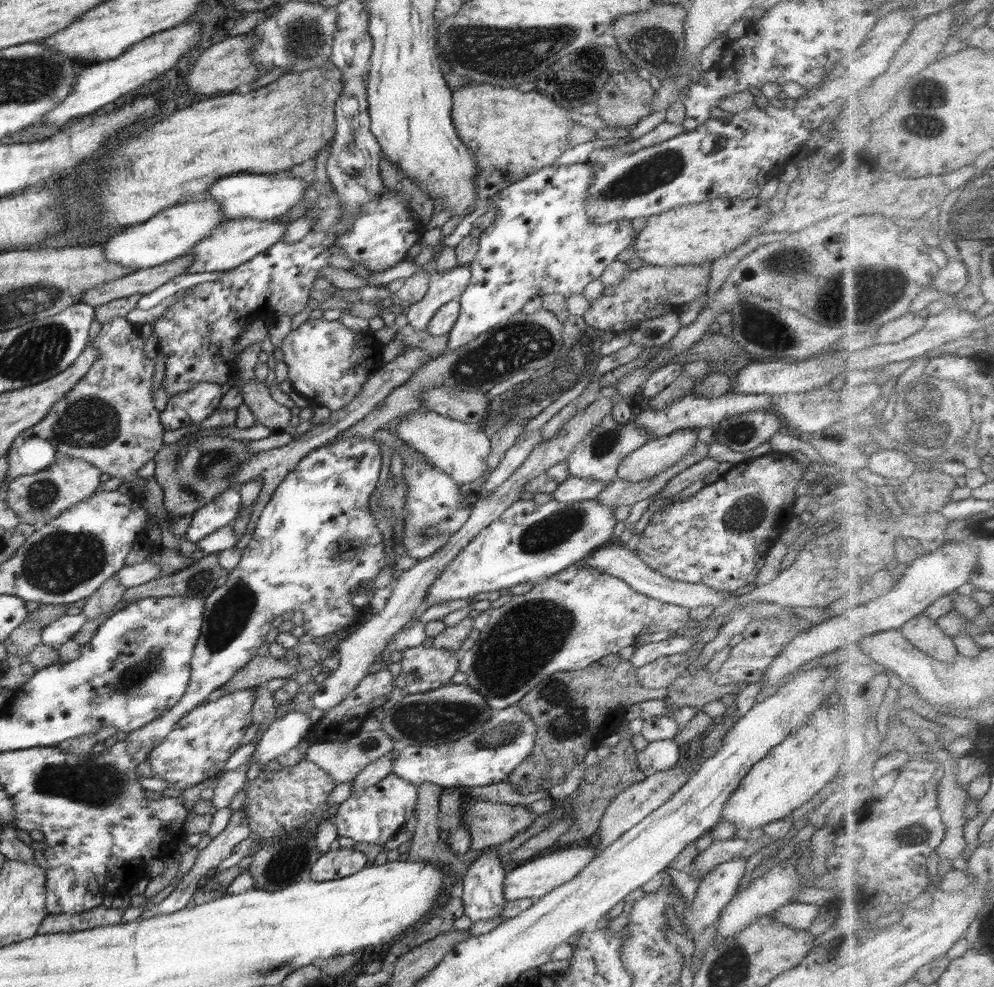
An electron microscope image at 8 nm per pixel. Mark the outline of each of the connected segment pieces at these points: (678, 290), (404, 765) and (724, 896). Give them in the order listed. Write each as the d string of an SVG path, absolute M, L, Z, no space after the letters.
M712 260L702 264L678 266L656 266L645 264L638 269L631 269L628 276L616 286L606 286L602 295L591 302L583 319L594 328L612 333L627 333L636 322L658 318L664 313L690 304L707 291L709 271Z
M517 705L493 712L478 730L436 746L400 746L396 749L391 773L418 786L423 782L444 788L488 786L507 781L508 775L527 757L535 745L537 726Z
M733 858L730 862L716 865L699 884L690 910L684 910L684 926L691 932L684 934L696 940L710 924L719 920L721 910L737 893L740 880L745 876L747 860Z

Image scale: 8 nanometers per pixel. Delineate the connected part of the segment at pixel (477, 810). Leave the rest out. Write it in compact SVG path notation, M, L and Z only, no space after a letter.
M465 797L463 800L463 820L461 823L470 832L471 850L478 852L488 847L514 839L520 832L528 829L539 815L523 805L509 805L491 801L480 801Z

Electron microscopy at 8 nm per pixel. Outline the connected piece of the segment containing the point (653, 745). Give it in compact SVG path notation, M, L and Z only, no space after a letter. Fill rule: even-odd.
M673 739L649 742L646 748L636 755L639 769L645 777L674 767L678 758L680 751Z

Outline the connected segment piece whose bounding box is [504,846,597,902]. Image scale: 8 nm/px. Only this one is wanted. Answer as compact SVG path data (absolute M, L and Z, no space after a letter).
M570 846L564 849L542 855L541 857L522 862L510 873L506 873L504 879L504 892L507 902L520 900L520 898L538 899L546 896L555 888L570 882L575 876L582 872L597 855L597 850L588 846Z

